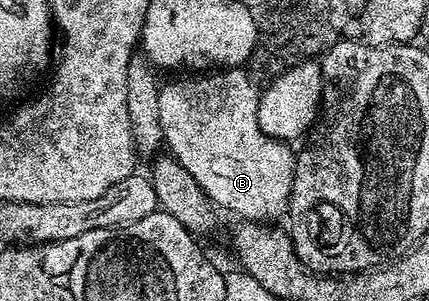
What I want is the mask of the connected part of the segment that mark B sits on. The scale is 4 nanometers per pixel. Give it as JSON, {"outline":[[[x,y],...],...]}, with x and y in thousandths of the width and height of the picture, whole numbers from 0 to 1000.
{"outline":[[[564,223],[492,233],[480,246],[445,246],[438,266],[399,266],[371,299],[375,432],[396,515],[408,522],[478,631],[494,681],[522,691],[548,718],[585,738],[613,738],[620,718],[657,721],[678,664],[678,608],[688,575],[688,522],[676,475],[639,465],[608,432],[599,405],[606,282],[594,282],[583,236]]]}

